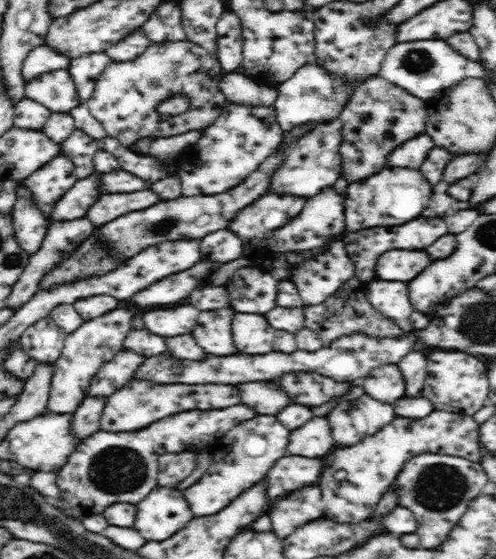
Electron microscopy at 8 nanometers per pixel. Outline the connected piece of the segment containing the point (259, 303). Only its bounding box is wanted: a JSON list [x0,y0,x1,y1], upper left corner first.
[228,268,278,314]

